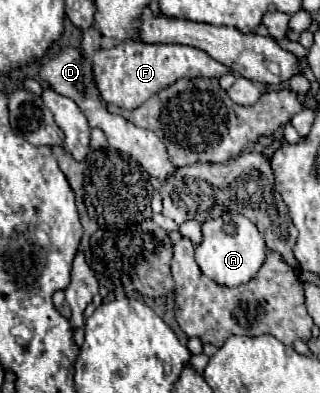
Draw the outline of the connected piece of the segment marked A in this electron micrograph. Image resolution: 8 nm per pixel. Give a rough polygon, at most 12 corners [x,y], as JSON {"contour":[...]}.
{"contour":[[227,213],[203,223],[195,261],[225,287],[251,281],[267,255],[257,227]]}

